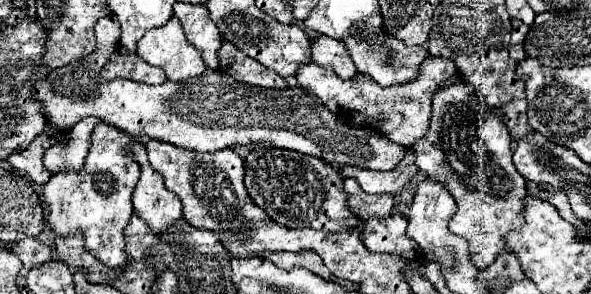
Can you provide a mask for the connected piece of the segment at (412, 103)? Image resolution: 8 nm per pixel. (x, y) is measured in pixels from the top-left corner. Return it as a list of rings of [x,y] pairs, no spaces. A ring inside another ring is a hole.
[[[429,55],[423,61],[417,81],[407,85],[379,87],[367,75],[357,75],[357,79],[353,81],[343,81],[333,73],[331,67],[321,67],[317,63],[307,63],[299,67],[295,73],[295,83],[311,91],[313,95],[317,95],[323,101],[323,105],[327,105],[329,111],[333,111],[335,115],[341,115],[343,109],[355,109],[365,113],[367,117],[379,119],[379,133],[387,135],[391,141],[403,147],[411,147],[415,141],[419,141],[427,133],[433,91],[437,91],[443,85],[443,81],[451,77],[451,73],[457,73],[457,67],[455,63],[451,63],[451,59],[435,59]]]

